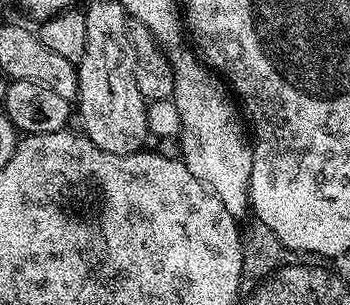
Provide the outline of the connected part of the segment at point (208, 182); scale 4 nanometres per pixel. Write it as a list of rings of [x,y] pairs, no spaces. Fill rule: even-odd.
[[[177,48],[171,52],[175,78],[171,98],[181,118],[179,156],[187,166],[187,170],[191,170],[194,178],[200,180],[214,196],[219,197],[224,202],[225,209],[234,218],[241,218],[241,215],[244,212],[248,213],[251,208],[249,179],[253,165],[253,145],[247,135],[242,113],[226,81],[220,75],[210,71],[196,55],[194,56],[185,48]]]

